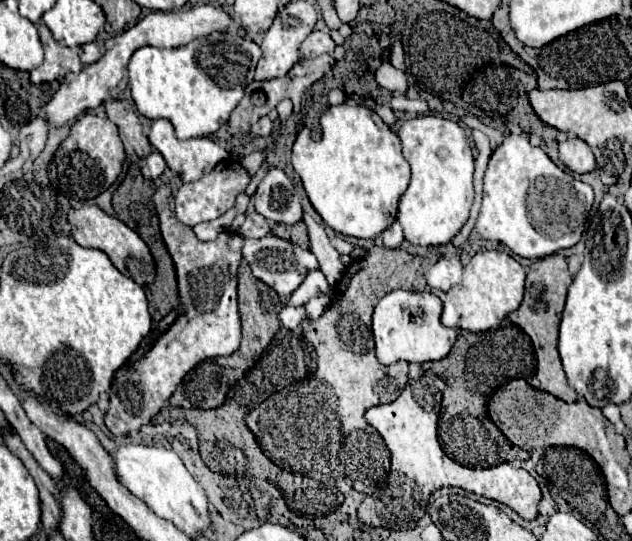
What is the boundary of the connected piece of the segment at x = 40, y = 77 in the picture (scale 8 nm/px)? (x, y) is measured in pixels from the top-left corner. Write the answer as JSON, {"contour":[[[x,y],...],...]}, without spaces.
{"contour":[[[37,22],[39,38],[45,50],[45,60],[41,66],[31,70],[31,82],[33,84],[43,84],[43,82],[53,82],[65,76],[67,72],[79,72],[81,70],[81,60],[79,54],[73,52],[67,46],[61,46],[53,40],[49,28],[43,22]]]}

